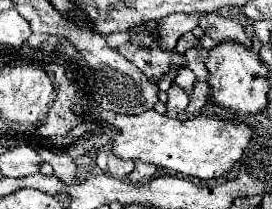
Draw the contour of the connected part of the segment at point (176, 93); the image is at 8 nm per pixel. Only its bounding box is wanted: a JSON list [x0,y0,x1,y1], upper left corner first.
[166,84,188,114]

